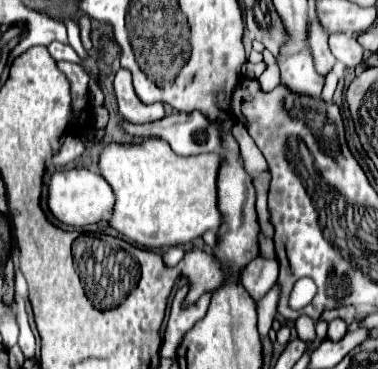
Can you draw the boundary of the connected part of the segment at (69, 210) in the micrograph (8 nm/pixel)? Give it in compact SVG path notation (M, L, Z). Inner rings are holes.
M62 169L54 171L48 181L48 209L50 213L70 227L83 228L90 223L106 221L114 207L114 193L110 185L88 169Z

